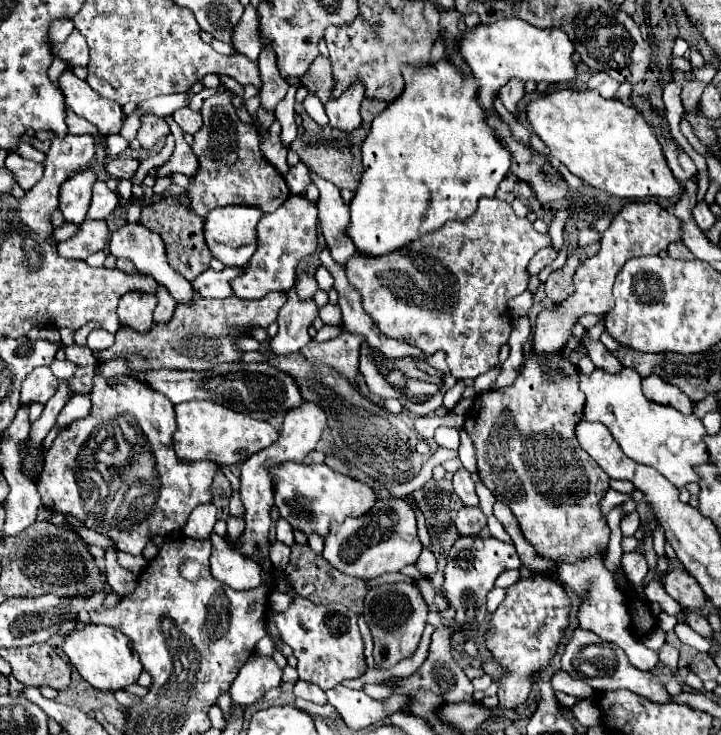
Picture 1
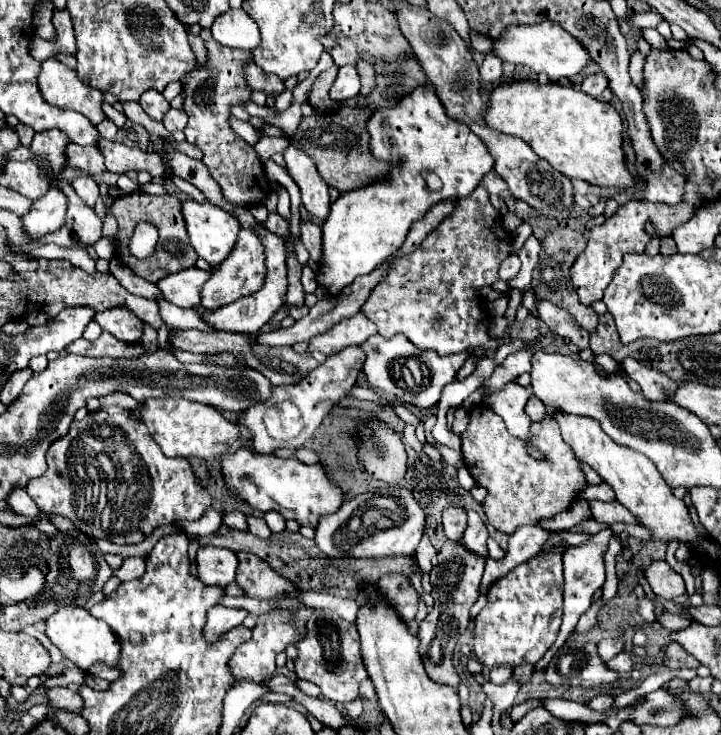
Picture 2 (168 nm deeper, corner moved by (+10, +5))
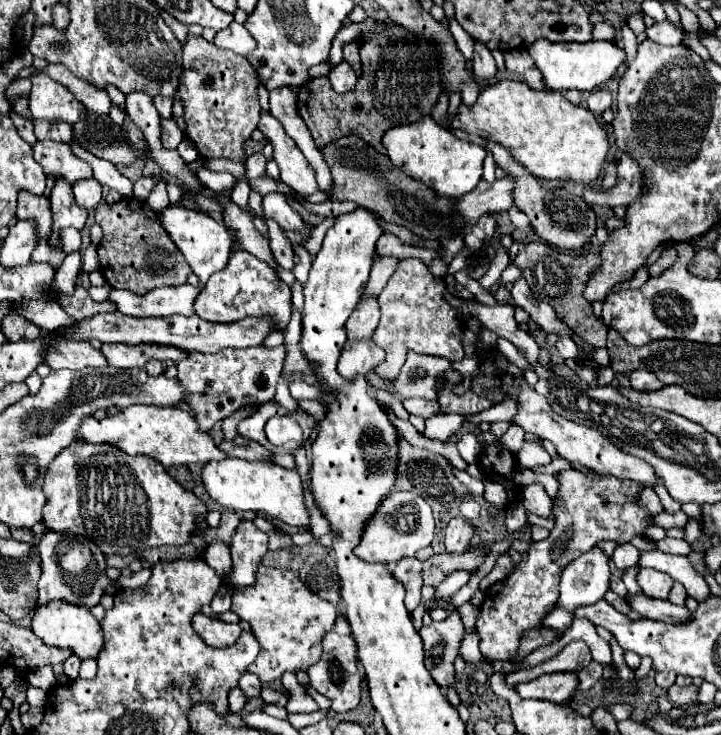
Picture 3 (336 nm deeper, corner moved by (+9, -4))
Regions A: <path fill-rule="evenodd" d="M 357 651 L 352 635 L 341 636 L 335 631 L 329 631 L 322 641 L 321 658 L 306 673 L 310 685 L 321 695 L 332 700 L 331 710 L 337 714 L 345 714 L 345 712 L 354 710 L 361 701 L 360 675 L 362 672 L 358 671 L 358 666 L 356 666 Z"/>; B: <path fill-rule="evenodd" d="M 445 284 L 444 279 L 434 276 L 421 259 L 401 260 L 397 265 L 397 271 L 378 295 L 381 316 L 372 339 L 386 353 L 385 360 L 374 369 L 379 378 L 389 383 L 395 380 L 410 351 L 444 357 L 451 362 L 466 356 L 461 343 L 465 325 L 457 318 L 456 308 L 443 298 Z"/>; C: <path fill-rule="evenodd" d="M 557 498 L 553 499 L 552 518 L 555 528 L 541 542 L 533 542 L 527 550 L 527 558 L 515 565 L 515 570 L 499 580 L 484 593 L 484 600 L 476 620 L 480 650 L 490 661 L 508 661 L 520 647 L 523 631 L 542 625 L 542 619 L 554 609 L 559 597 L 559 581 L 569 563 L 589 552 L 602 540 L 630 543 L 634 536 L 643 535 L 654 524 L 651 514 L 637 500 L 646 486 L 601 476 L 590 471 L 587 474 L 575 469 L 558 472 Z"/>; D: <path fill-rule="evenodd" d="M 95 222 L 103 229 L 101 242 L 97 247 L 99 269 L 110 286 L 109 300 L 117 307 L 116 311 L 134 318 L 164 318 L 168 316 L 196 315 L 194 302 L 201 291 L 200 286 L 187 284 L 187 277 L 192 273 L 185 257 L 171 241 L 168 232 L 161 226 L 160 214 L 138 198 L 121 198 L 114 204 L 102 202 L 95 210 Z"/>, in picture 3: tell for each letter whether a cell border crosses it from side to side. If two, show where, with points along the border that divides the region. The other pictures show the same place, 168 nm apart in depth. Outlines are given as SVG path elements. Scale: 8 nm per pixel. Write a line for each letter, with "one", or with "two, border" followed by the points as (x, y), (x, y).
A: one
B: one
C: one
D: two, border (185, 283), (154, 287), (144, 293), (114, 287), (110, 289)

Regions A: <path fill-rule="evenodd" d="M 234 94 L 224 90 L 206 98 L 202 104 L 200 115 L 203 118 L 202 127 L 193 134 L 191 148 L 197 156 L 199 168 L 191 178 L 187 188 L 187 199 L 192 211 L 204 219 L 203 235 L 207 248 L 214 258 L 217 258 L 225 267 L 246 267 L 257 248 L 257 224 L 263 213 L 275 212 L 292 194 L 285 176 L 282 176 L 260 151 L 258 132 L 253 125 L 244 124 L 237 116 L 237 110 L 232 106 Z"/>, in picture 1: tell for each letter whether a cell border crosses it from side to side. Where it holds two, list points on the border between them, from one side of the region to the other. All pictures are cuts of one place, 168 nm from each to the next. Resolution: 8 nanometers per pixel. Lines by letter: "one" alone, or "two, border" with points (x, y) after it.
A: two, border (262, 213), (254, 206), (229, 204), (214, 207), (206, 214), (204, 219)

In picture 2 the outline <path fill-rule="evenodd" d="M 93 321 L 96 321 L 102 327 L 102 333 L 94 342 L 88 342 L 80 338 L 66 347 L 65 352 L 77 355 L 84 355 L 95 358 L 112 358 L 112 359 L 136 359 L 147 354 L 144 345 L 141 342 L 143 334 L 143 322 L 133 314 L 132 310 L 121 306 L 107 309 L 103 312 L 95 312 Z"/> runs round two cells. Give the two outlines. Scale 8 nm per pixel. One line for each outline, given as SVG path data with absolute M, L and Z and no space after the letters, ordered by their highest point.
M121 306L95 312L93 321L96 321L109 334L115 335L120 342L141 342L143 322L127 307Z
M102 330L100 337L94 342L88 342L83 337L77 339L66 347L65 352L95 358L130 360L147 354L142 342L120 342L120 339L116 339L115 335L109 334L106 330Z

